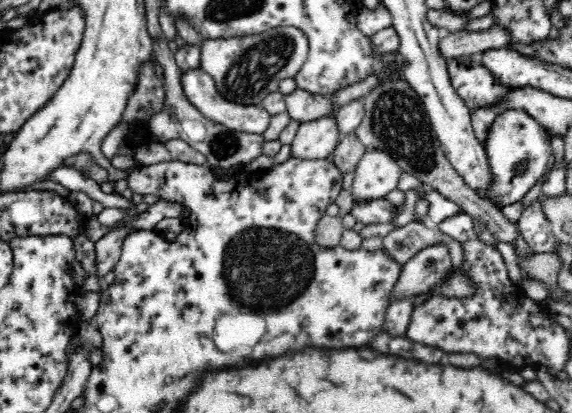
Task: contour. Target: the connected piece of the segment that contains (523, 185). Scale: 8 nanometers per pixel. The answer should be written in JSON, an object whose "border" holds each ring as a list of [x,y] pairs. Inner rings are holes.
{"border":[[[502,110],[497,113],[492,128],[488,130],[485,144],[495,180],[484,200],[489,200],[494,206],[502,208],[513,202],[520,202],[534,185],[540,184],[553,163],[554,154],[550,140],[551,136],[546,129],[523,110]],[[521,163],[526,165],[526,170],[519,174],[517,167]]]}

